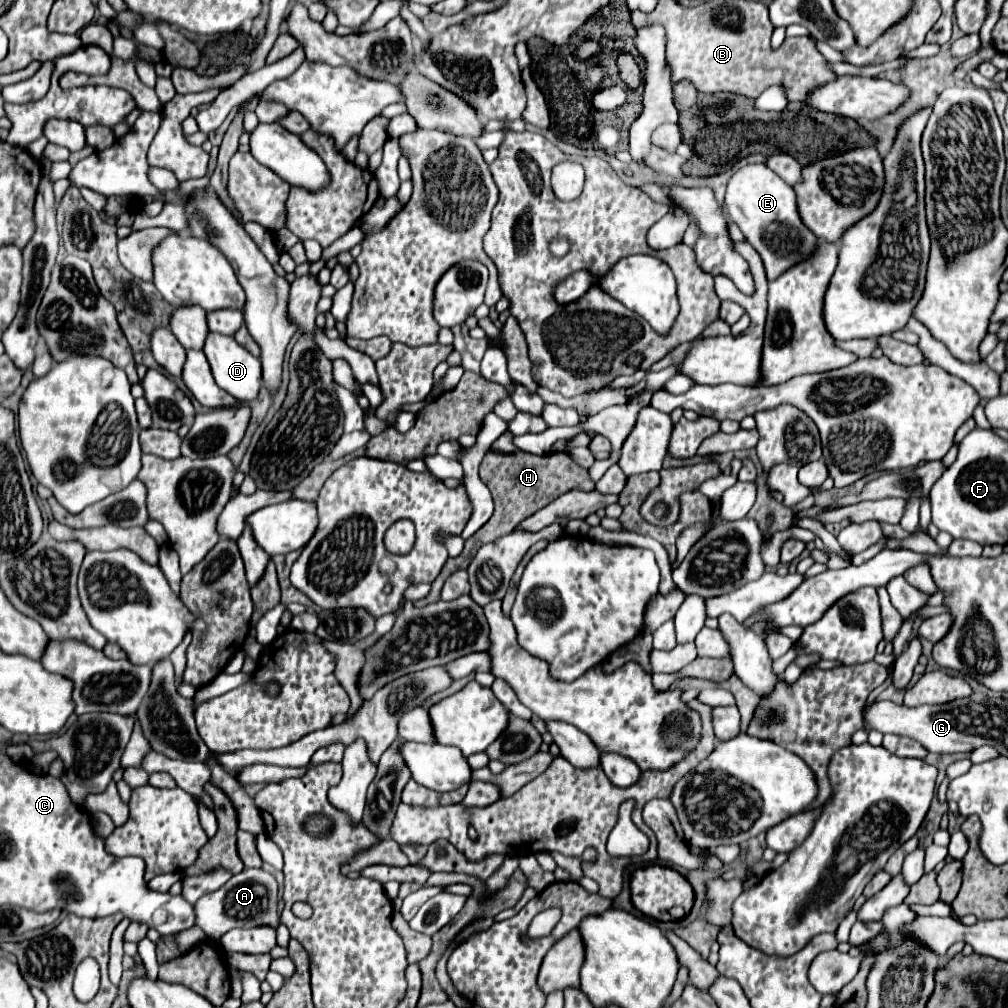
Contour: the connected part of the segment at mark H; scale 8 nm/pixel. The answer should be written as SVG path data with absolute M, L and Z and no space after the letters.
M514 452L510 456L490 454L480 464L480 478L482 478L482 482L492 492L492 498L494 498L494 516L482 526L482 530L478 530L472 538L466 540L466 546L464 546L464 550L462 550L460 556L448 558L448 562L444 564L444 568L438 574L438 578L432 582L430 594L426 598L414 602L416 606L426 606L430 602L436 602L440 598L440 590L442 590L444 580L452 572L462 570L462 568L468 568L472 556L476 554L476 550L482 544L494 542L502 534L512 532L522 520L526 520L528 516L532 516L534 512L538 512L546 504L550 504L560 494L564 494L564 492L568 492L572 488L582 488L582 490L592 490L594 488L592 480L580 480L580 466L574 464L566 456L566 452L550 452L546 456L534 456L534 454L526 454L526 452Z

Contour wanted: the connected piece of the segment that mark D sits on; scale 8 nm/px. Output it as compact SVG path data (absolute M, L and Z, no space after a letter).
M208 334L204 354L210 362L214 380L222 390L226 390L240 402L250 402L252 398L256 398L256 394L260 392L260 382L262 382L262 368L260 368L260 360L256 356L252 356L248 350L244 350L234 338L222 336L222 334Z

